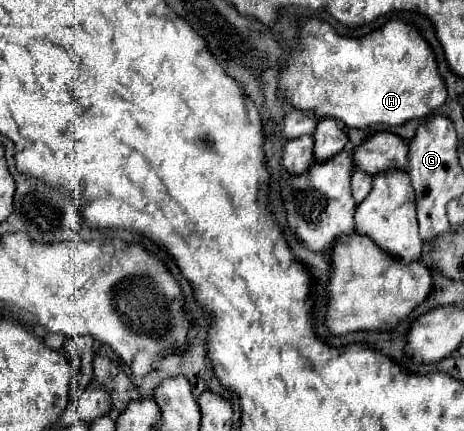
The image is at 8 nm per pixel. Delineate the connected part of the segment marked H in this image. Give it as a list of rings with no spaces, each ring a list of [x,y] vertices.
[[[312,19],[302,23],[302,41],[290,63],[280,73],[280,93],[296,109],[310,109],[318,117],[342,119],[348,127],[366,129],[372,125],[402,125],[410,119],[426,117],[446,101],[446,87],[438,75],[432,49],[422,35],[402,21],[388,21],[366,37],[342,37],[330,23]]]

